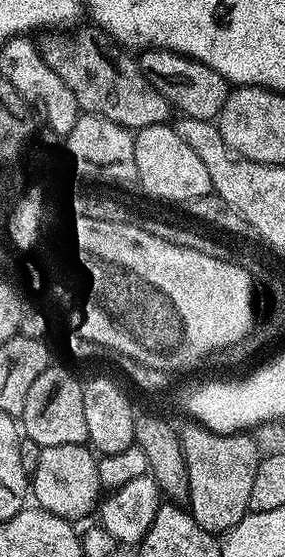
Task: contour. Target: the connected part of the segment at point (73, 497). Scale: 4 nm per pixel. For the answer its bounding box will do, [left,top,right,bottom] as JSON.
[32,444,103,524]

